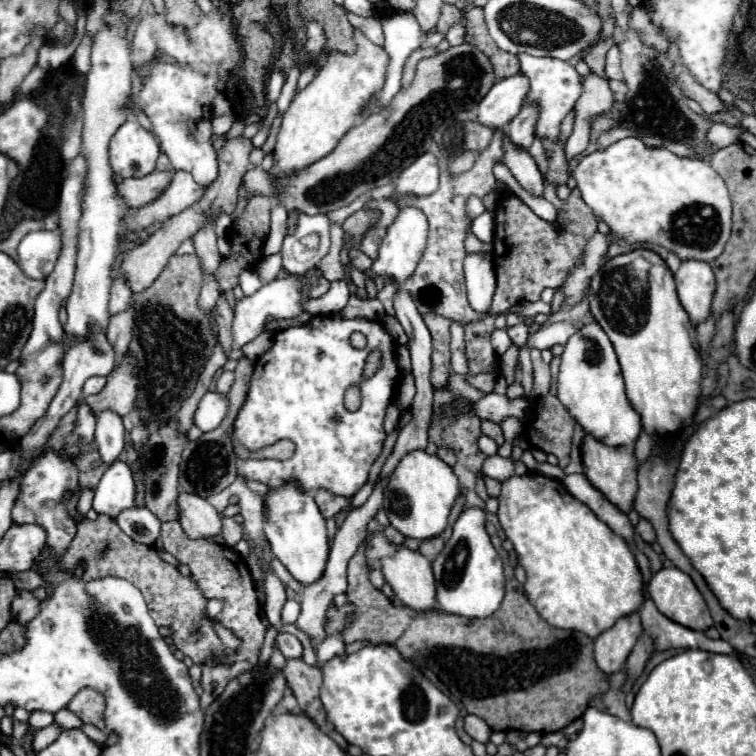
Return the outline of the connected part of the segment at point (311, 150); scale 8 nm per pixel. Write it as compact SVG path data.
M354 28L354 44L354 54L342 54L338 50L328 52L316 78L290 102L274 146L276 164L270 170L272 178L288 176L328 156L336 148L338 140L356 124L364 104L382 90L390 62L386 50L370 42L360 28Z

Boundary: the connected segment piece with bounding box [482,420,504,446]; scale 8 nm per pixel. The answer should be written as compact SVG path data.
M484 420L484 422L482 422L482 432L484 432L486 436L490 436L498 446L502 446L504 436L502 436L502 430L500 430L500 426L498 426L498 424Z

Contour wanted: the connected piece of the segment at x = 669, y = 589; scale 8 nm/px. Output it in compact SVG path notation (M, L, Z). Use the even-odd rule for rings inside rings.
M662 568L648 584L656 608L670 620L704 632L712 626L710 610L688 574L678 568Z

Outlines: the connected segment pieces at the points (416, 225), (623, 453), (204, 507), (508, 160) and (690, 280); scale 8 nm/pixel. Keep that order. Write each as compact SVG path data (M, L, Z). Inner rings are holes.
M414 206L400 208L398 216L388 226L386 236L380 244L380 254L378 254L378 260L374 260L374 264L372 264L372 274L380 276L384 280L394 280L394 282L406 280L416 270L418 260L422 258L422 252L426 248L426 236L428 236L428 220L426 220L424 212Z
M586 434L584 442L582 442L582 464L584 464L584 474L588 476L588 480L612 502L616 504L622 512L628 512L634 504L634 496L636 496L636 472L638 472L638 460L634 456L632 450L628 448L614 448L608 444L602 444L600 440L596 440L594 436Z
M190 492L178 494L178 522L190 538L214 538L222 530L222 518L214 506Z
M508 134L502 136L502 150L504 150L504 156L502 156L502 162L510 168L512 176L518 180L518 184L522 188L526 188L530 194L534 196L542 196L542 174L534 162L534 158L528 154L528 150L524 148L518 148L518 144L514 144Z
M684 260L674 274L680 304L694 324L700 324L710 314L712 296L716 290L714 272L708 262Z

